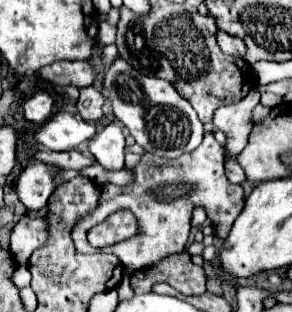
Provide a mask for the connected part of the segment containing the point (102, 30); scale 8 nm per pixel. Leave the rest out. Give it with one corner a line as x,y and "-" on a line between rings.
101,22
99,26
99,42
101,44
115,44
115,26

